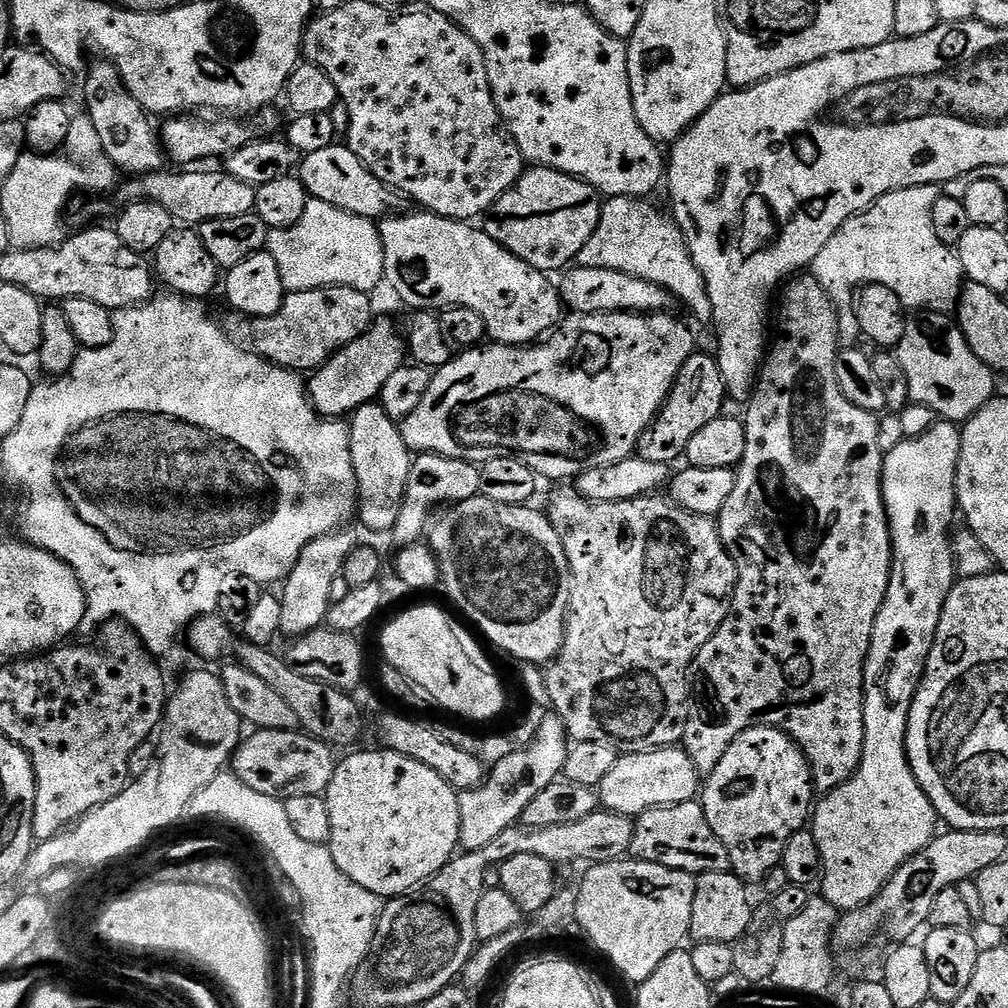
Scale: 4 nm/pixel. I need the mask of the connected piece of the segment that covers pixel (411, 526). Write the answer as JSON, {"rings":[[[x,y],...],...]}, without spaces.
{"rings":[[[433,452],[419,453],[410,466],[410,478],[406,482],[402,510],[398,514],[398,522],[392,527],[391,539],[396,539],[397,545],[400,546],[417,543],[437,509],[441,506],[459,504],[461,500],[469,500],[479,495],[480,469],[472,461],[446,458]]]}

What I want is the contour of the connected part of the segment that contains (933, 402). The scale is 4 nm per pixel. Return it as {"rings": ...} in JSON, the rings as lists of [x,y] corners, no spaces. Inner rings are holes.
{"rings":[[[924,312],[922,318],[905,323],[902,342],[894,350],[908,379],[908,396],[914,403],[937,412],[941,421],[966,422],[997,395],[997,373],[975,357],[951,315]]]}

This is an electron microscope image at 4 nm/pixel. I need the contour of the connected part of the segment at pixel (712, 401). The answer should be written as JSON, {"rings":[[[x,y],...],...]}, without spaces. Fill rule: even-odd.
{"rings":[[[703,350],[697,351],[680,368],[663,408],[636,443],[636,452],[646,458],[646,462],[675,465],[675,460],[679,461],[683,457],[686,446],[690,446],[690,438],[694,438],[694,434],[698,434],[698,430],[702,430],[706,422],[714,422],[714,418],[721,416],[725,411],[724,404],[726,405],[726,393],[720,364],[715,355],[708,353],[707,356]]]}

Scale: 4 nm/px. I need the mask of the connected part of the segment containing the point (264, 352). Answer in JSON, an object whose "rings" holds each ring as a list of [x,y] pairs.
{"rings":[[[353,288],[289,291],[278,314],[255,321],[256,337],[251,347],[255,355],[263,356],[277,368],[288,368],[297,374],[311,374],[321,368],[339,348],[345,348],[357,340],[372,324],[372,299],[369,293]]]}

